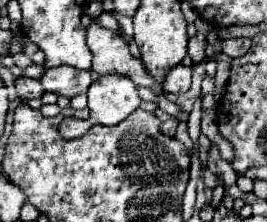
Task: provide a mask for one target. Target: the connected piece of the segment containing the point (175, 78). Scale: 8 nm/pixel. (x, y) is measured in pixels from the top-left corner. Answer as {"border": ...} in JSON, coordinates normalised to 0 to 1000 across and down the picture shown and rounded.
{"border":[[[655,293],[648,311],[625,320],[618,356],[610,356],[610,401],[625,419],[655,419],[678,428],[708,401],[715,383],[715,311],[693,293]]]}

